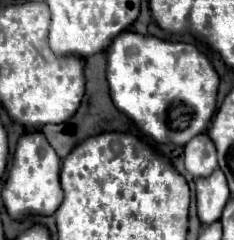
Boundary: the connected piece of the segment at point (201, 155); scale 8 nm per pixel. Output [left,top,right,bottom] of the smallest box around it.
[184,134,218,178]

